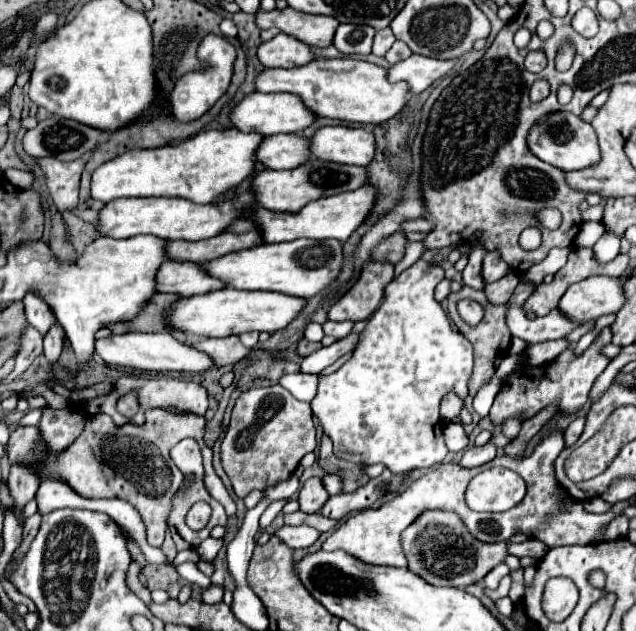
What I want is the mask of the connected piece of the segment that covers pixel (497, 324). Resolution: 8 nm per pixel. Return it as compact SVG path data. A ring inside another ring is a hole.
M462 286L460 292L452 292L452 294L446 298L450 320L452 320L452 322L456 324L456 328L462 332L462 336L468 338L468 340L472 342L472 346L474 346L474 370L472 370L472 376L470 376L470 380L468 380L468 390L470 390L470 392L478 392L478 388L480 388L480 386L494 374L496 366L498 366L498 364L502 362L502 358L508 354L512 336L510 336L510 332L506 332L506 324L504 324L506 304L504 304L504 306L492 306L492 304L488 304L482 322L480 322L478 326L472 328L472 326L468 326L468 324L458 316L458 312L456 312L456 304L458 304L458 300L462 300L462 298L474 298L474 300L480 300L480 298L484 298L484 292L482 292L482 290L468 288L468 286Z

